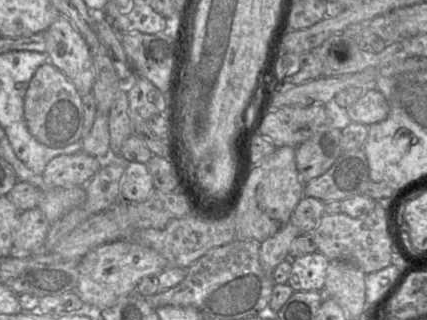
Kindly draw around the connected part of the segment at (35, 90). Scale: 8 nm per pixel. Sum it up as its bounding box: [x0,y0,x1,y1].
[24,63,83,148]

